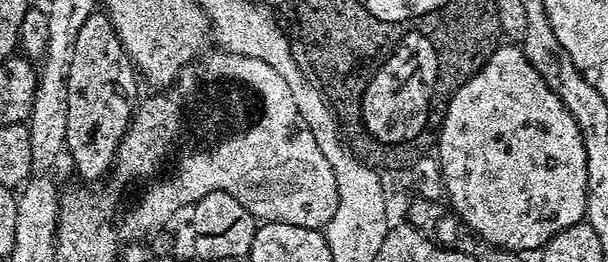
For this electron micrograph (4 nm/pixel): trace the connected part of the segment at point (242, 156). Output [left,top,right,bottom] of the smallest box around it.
[175,50,338,229]

